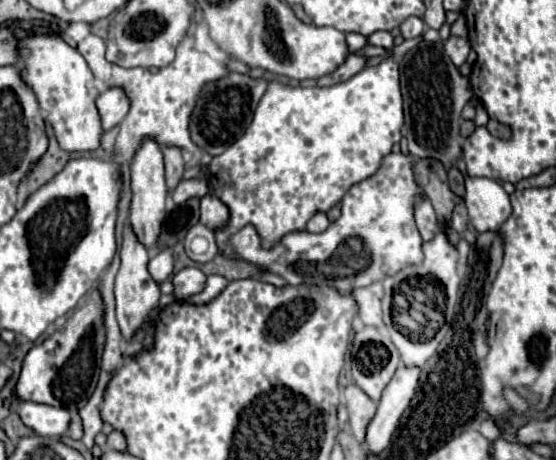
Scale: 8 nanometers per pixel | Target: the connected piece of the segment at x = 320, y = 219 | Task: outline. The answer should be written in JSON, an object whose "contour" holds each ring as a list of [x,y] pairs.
{"contour":[[[315,212],[313,218],[307,222],[309,232],[323,232],[327,226],[329,226],[329,220],[327,220],[325,212]]]}

